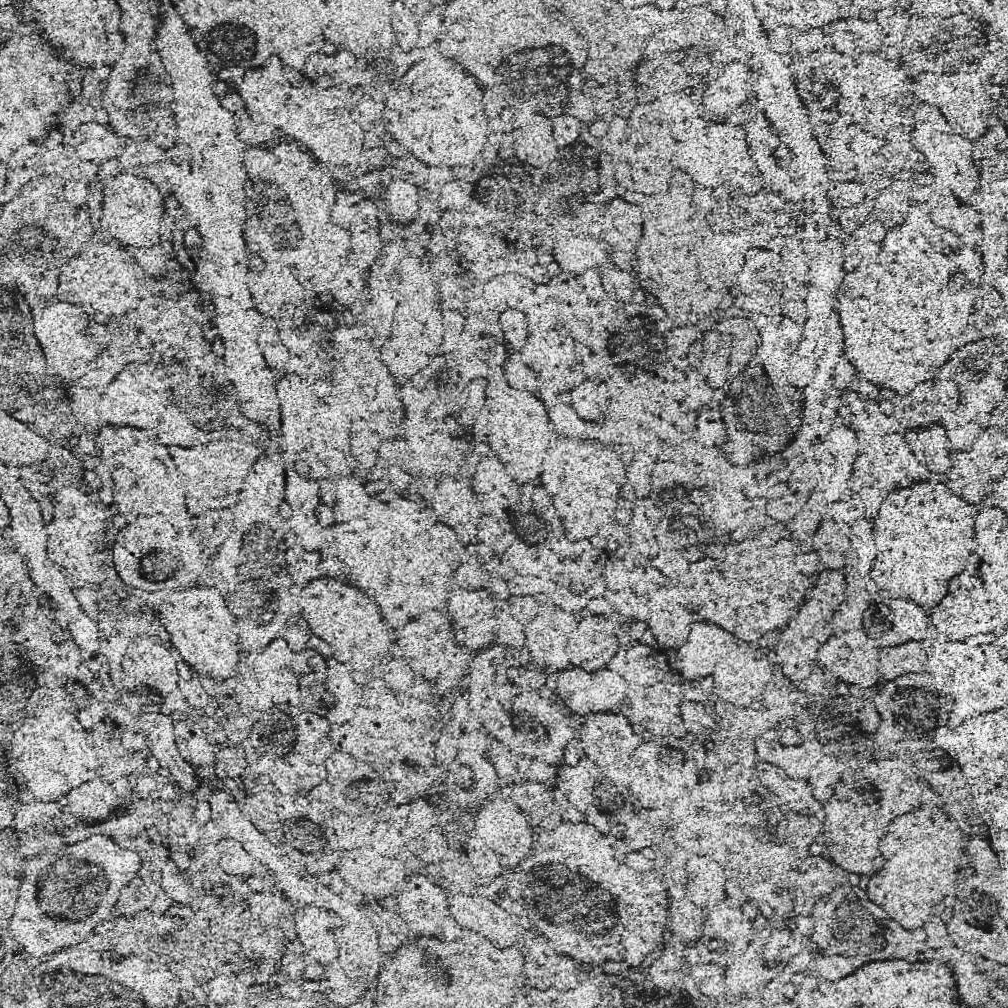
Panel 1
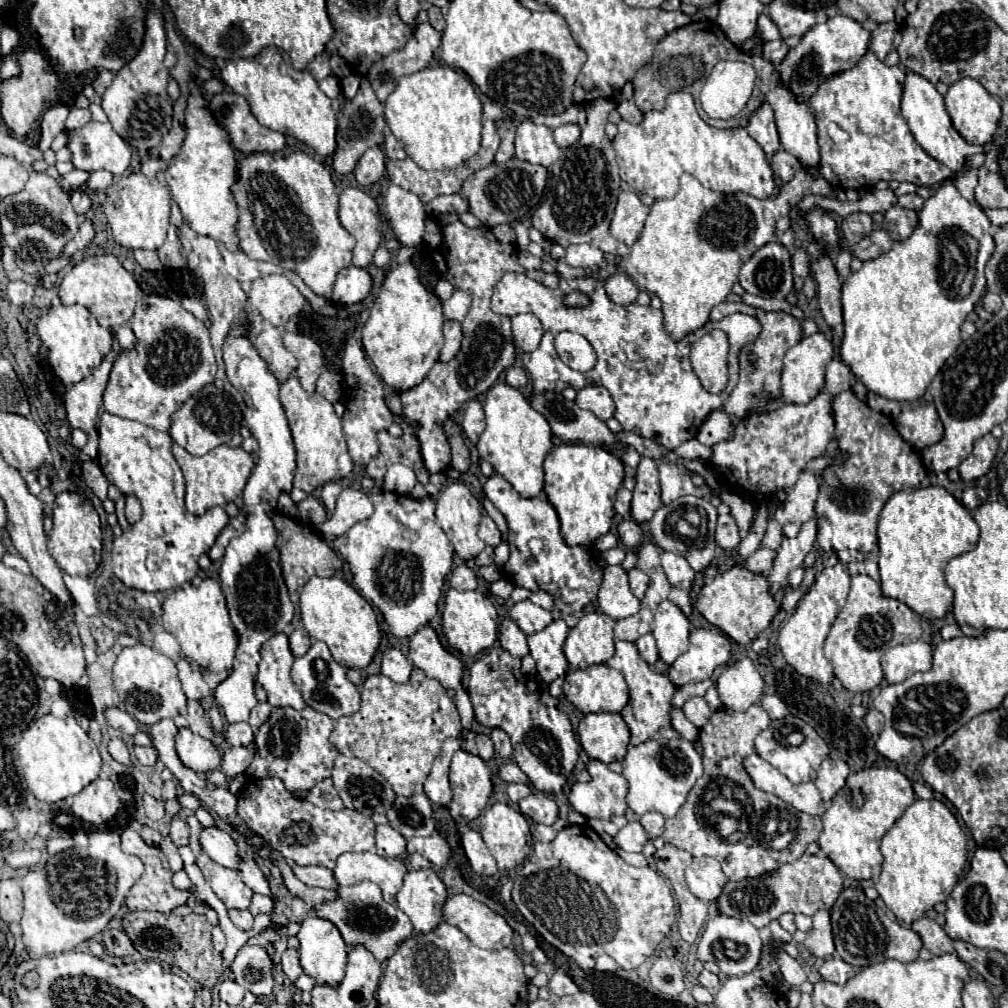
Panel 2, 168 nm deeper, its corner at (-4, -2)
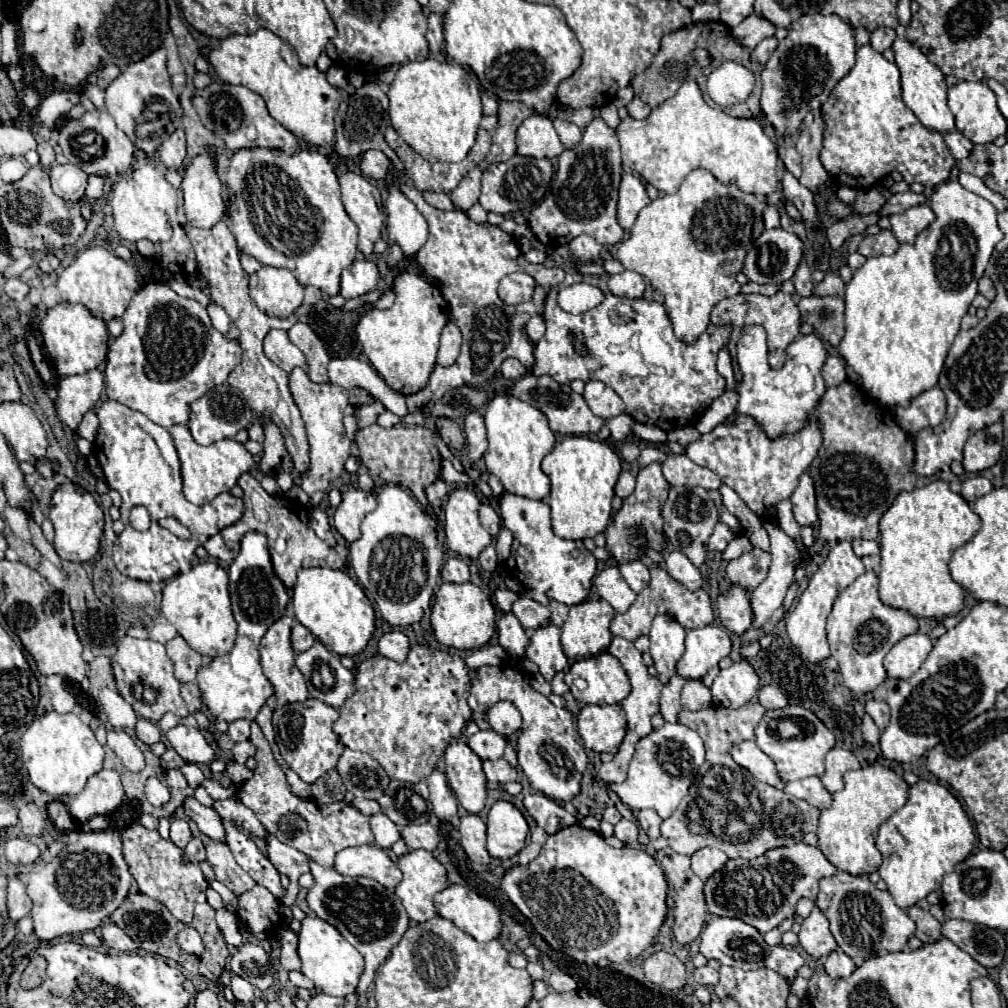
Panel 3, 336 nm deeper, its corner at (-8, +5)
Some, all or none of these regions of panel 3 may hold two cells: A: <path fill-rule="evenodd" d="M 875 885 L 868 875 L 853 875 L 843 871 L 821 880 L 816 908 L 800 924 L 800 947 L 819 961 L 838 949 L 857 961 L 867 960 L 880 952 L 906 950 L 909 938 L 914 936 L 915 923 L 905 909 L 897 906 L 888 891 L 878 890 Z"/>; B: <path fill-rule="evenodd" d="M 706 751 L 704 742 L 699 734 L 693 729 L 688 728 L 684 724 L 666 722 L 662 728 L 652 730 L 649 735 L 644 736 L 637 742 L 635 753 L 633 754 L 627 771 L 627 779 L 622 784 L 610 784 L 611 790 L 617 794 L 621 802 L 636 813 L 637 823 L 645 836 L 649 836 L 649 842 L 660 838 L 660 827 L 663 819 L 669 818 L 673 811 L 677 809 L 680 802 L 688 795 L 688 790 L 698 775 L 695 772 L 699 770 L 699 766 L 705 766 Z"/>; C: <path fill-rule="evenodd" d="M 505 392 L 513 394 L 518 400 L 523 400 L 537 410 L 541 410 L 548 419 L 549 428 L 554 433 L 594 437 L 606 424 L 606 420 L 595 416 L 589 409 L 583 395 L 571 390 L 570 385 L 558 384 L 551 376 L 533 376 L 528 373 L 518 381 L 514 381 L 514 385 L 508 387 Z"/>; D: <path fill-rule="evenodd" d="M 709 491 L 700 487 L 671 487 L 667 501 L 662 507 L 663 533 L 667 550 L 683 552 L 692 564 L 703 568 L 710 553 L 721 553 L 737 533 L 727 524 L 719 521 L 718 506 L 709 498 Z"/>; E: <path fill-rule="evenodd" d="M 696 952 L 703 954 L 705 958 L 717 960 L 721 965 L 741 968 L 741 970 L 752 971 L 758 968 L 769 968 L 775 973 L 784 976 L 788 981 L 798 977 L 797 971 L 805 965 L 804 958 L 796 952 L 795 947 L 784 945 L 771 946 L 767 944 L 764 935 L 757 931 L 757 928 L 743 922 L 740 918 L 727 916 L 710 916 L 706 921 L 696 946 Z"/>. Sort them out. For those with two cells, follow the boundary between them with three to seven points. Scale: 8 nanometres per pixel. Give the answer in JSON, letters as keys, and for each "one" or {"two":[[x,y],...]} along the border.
{"A":{"two":[[816,908],[828,920],[830,932],[838,948]]},"B":{"two":[[635,812],[643,808],[652,808],[662,819]]},"C":"one","D":{"two":[[718,520],[706,541],[705,546],[709,553]]},"E":"one"}

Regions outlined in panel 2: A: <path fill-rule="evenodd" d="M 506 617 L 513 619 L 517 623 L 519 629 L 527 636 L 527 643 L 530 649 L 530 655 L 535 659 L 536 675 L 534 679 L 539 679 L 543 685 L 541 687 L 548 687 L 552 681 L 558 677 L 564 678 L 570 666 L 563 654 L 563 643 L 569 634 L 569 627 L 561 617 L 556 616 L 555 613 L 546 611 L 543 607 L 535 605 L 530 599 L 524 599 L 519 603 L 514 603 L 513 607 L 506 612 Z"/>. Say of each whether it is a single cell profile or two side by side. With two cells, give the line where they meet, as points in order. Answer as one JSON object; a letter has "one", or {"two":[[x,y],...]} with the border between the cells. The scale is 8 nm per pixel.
{"A":{"two":[[556,616],[541,630],[532,632],[527,636]]}}

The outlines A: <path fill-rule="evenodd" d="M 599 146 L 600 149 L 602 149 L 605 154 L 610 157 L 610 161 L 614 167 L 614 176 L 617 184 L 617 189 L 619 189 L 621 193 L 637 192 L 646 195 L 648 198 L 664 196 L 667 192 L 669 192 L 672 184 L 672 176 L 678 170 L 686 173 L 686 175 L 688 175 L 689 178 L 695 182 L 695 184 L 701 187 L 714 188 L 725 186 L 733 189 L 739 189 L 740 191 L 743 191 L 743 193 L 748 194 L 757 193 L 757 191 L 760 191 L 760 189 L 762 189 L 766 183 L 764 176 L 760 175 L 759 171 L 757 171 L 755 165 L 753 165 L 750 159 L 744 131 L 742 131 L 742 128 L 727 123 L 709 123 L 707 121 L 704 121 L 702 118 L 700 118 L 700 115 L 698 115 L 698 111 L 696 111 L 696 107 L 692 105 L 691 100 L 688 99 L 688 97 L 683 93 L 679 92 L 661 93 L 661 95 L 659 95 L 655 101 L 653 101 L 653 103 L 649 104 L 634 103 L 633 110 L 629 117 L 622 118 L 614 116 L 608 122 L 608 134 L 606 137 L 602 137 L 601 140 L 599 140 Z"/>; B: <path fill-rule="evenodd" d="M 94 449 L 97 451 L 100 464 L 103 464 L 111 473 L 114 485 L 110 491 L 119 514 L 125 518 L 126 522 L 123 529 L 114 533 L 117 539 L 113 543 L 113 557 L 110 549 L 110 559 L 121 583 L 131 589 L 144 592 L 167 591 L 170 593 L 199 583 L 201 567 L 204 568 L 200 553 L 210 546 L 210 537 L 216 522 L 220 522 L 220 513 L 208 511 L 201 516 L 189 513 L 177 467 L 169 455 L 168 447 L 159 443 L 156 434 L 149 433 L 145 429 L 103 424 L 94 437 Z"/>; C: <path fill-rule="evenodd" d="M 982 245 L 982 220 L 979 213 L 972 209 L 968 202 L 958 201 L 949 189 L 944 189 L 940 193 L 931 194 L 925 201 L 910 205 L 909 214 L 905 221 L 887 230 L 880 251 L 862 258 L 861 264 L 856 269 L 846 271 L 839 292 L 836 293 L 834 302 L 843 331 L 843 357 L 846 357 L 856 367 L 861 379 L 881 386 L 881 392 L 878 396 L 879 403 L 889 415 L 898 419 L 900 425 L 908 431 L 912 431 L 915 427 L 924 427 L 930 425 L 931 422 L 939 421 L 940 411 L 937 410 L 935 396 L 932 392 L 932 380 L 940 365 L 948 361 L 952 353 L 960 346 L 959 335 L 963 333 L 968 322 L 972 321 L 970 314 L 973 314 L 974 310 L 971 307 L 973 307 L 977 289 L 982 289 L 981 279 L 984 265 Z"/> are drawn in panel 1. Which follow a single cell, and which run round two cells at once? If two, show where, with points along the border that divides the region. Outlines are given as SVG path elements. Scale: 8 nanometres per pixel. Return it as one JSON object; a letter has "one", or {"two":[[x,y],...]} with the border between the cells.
{"A":"one","B":"one","C":{"two":[[931,380],[927,379],[919,382],[906,394],[887,386],[881,388]]}}

